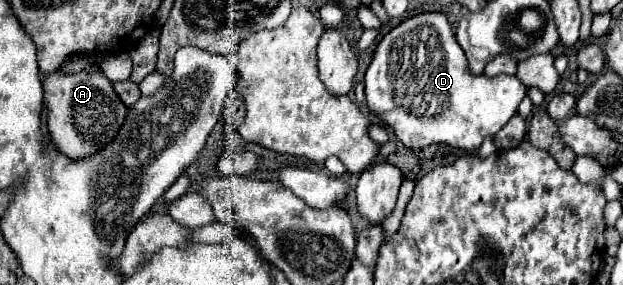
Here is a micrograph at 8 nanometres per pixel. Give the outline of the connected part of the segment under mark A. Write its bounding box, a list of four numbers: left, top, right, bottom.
[44,71,128,157]

